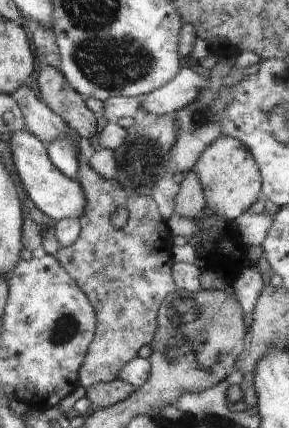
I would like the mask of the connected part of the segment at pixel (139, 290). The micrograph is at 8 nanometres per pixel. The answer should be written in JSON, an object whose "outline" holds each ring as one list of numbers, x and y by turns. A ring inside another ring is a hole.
{"outline":[[78,147,78,166,80,173,76,179,81,186,86,208,79,217,81,233,74,244,60,247,54,258,75,280,79,289,87,296,93,306,96,317,96,330,83,363,79,368,79,385,85,389,99,382,110,382,118,377,121,368,138,355,143,345,150,345,157,331,157,318,161,302,177,290,172,276,173,242,172,233,165,219,161,219,159,208,151,196,142,196,135,190,127,190,117,179,108,180,101,177,81,154],[119,209,127,209,127,225,115,229,111,224,111,215]]}

